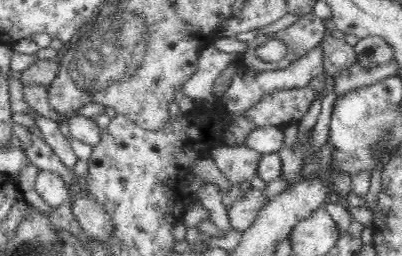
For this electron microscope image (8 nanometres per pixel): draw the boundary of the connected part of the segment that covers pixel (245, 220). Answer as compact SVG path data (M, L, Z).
M251 189L243 198L241 196L242 194L239 195L236 203L228 210L228 216L232 229L239 233L245 233L255 224L258 212L263 207L263 191Z

